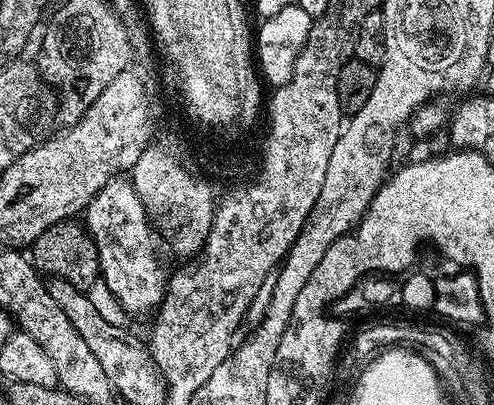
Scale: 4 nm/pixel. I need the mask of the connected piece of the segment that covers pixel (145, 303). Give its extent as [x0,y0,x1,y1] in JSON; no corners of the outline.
[83,176,167,315]

